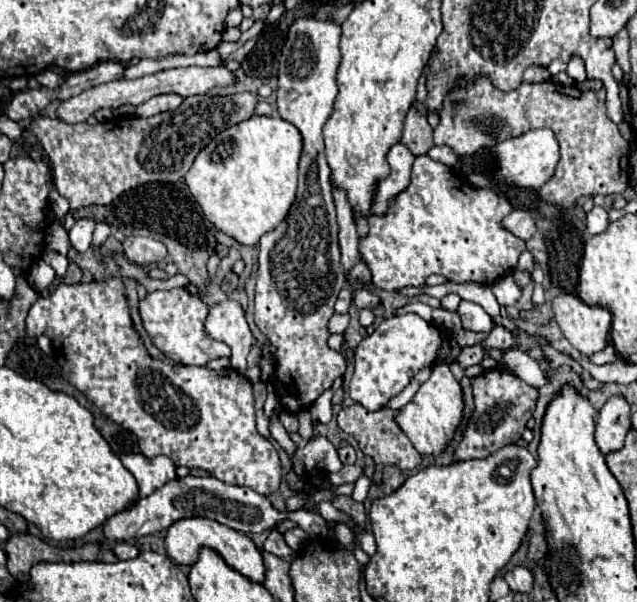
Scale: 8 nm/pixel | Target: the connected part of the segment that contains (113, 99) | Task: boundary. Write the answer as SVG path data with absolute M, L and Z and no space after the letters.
M223 65L219 67L177 67L177 69L165 69L165 71L157 71L139 79L131 79L131 81L109 81L103 85L95 85L75 97L65 99L59 109L57 109L57 117L63 119L65 123L81 123L85 121L89 115L93 115L95 111L109 107L109 109L117 109L125 103L129 105L139 105L145 103L147 99L161 95L161 93L177 93L181 97L189 97L189 95L203 95L207 93L207 89L211 87L227 87L235 81L233 73L229 69L225 69Z

